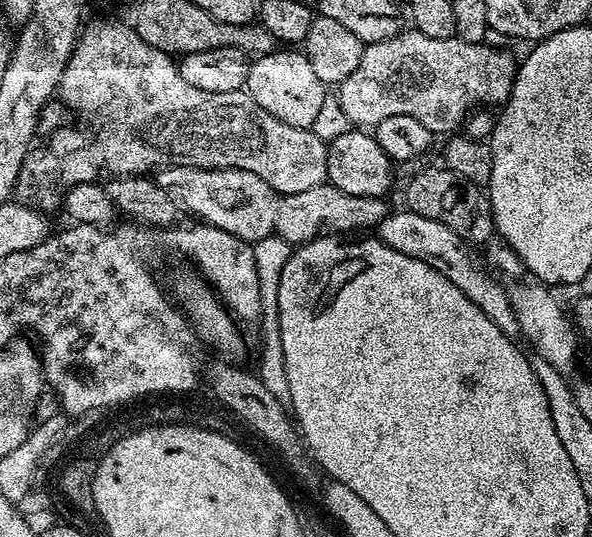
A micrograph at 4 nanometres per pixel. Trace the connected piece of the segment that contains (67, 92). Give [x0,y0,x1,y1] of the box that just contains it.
[18,22,327,194]

